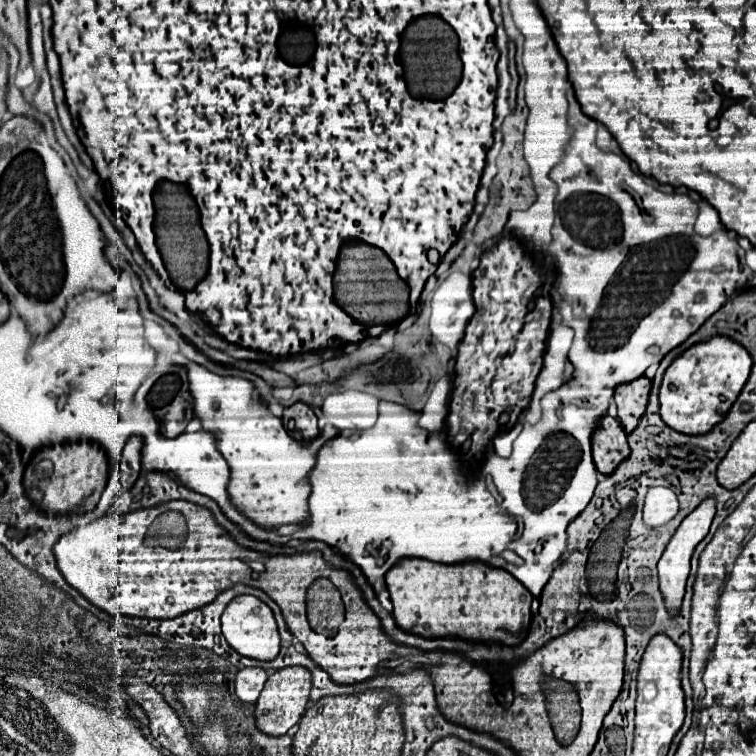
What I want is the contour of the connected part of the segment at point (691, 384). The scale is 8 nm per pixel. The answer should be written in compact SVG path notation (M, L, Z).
M715 335L707 341L691 345L667 367L659 389L661 419L681 433L707 433L711 431L731 409L739 391L743 389L751 373L751 357L737 341Z

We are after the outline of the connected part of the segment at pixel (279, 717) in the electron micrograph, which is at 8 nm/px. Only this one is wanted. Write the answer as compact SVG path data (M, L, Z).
M299 665L277 669L275 673L269 675L269 679L267 679L257 703L255 703L255 707L257 707L255 709L257 727L267 735L287 733L303 717L307 703L309 703L309 693L311 693L311 673L309 673L309 669L299 667Z

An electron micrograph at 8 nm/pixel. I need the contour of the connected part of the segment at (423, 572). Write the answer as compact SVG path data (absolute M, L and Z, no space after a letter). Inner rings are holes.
M401 559L385 575L387 589L393 601L393 617L409 633L423 637L463 637L475 641L499 641L505 645L517 645L529 631L531 623L531 603L533 595L505 569L491 567L483 561L465 561L465 563L435 563L427 559Z

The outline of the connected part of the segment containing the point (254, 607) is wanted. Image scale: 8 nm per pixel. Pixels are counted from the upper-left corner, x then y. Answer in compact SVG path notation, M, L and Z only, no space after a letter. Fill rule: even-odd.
M237 595L231 599L227 609L221 615L221 625L223 625L223 635L227 643L241 655L257 661L269 661L275 659L279 653L279 631L277 623L273 617L273 611L267 603L263 603L255 595Z

